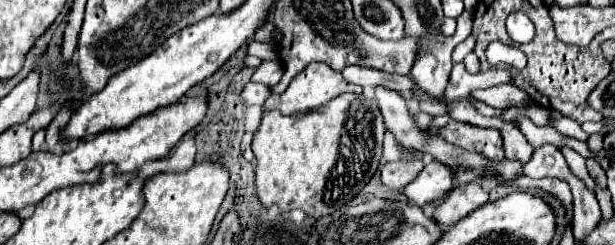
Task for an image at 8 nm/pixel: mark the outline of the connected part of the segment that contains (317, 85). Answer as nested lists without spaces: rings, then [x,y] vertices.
[[[313,62],[299,76],[295,76],[283,94],[271,94],[263,110],[279,110],[281,114],[309,112],[325,106],[343,92],[353,92],[353,88],[357,94],[361,92],[359,86],[349,84],[339,72],[327,68],[327,64]]]

